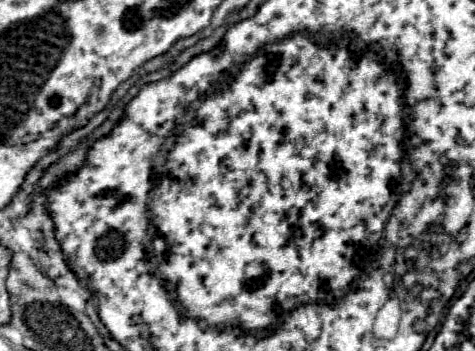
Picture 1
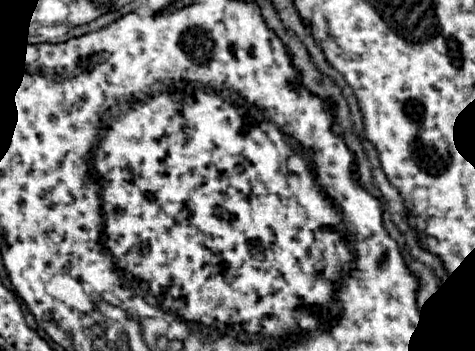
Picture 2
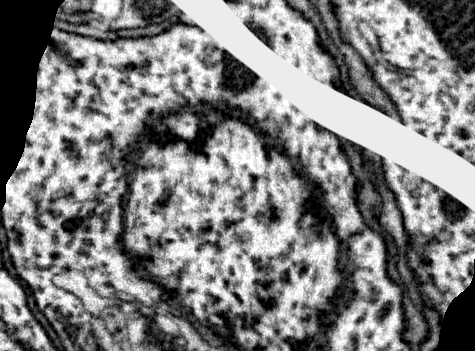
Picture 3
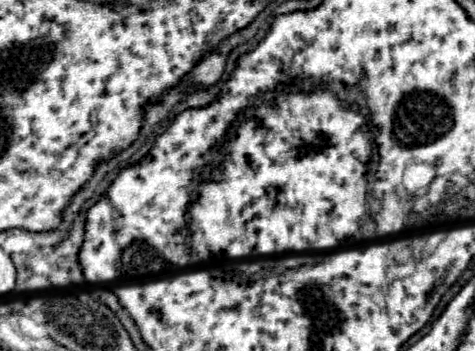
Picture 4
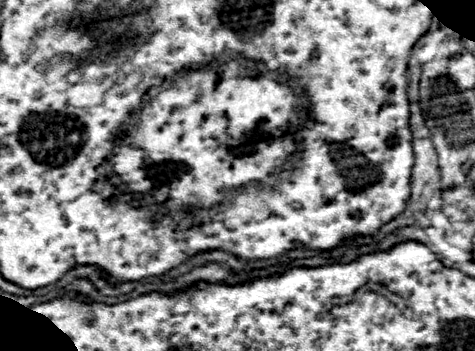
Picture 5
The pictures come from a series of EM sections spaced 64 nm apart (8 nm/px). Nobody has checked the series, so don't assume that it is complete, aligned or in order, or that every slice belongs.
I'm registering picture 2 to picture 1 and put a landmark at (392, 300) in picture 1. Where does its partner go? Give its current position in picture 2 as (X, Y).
(81, 298)

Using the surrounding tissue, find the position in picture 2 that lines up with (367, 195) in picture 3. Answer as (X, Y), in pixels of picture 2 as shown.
(344, 156)

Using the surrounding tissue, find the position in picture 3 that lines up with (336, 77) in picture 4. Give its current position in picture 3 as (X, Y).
(316, 336)

